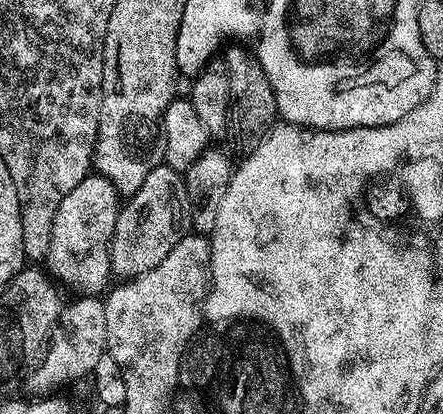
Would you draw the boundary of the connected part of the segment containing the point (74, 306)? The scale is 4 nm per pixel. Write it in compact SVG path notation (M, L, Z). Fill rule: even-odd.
M79 296L62 307L55 327L51 329L49 341L42 355L43 363L35 370L35 375L27 382L28 395L43 396L48 392L59 392L62 386L75 382L78 378L94 375L97 360L107 349L107 329L105 328L104 299L99 296Z

